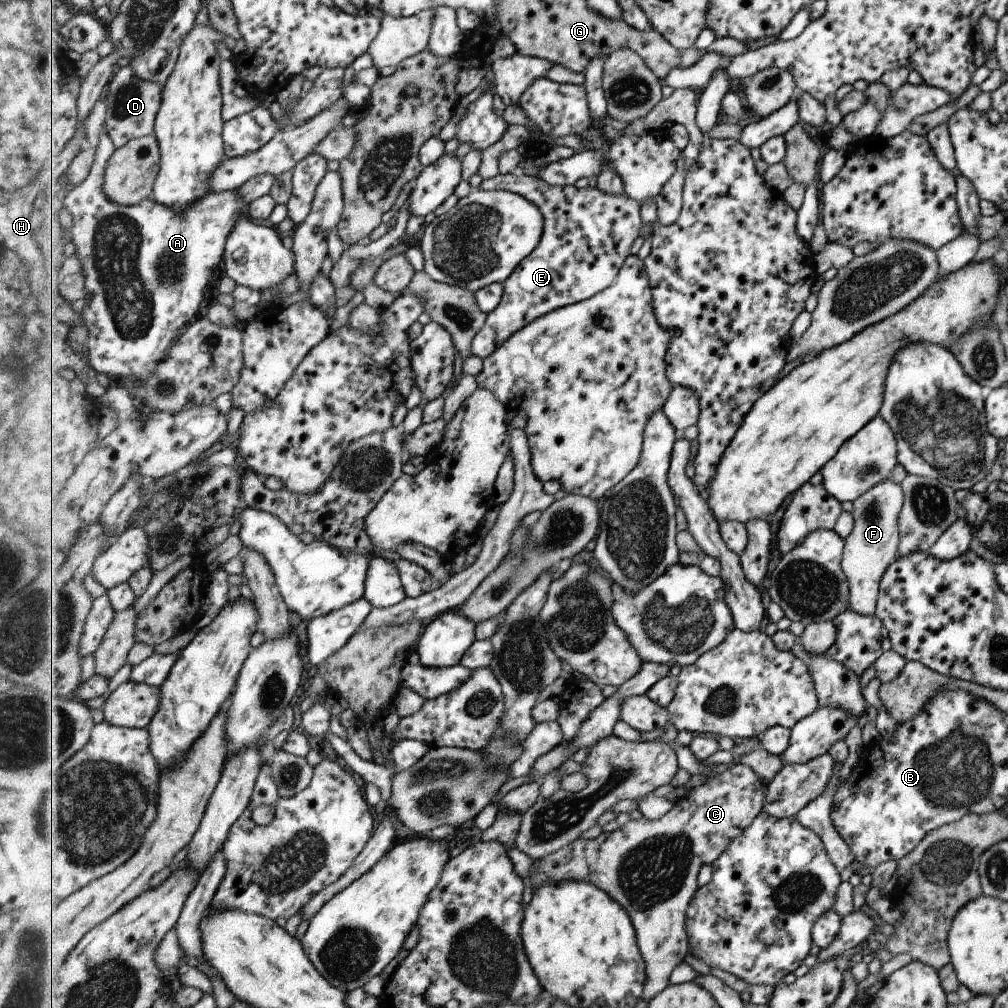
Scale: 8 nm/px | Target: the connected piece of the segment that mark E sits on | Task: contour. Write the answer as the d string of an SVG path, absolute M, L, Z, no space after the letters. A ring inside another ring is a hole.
M518 172L484 180L481 189L507 190L525 196L544 213L545 232L536 250L504 282L504 299L488 314L483 330L475 336L471 354L482 359L525 326L555 309L595 296L616 282L617 275L631 256L631 248L647 227L641 220L641 206L627 194L611 194L595 187L553 186L540 178Z

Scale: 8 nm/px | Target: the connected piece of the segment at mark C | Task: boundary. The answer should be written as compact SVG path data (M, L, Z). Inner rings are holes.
M737 763L715 775L697 787L691 794L673 803L672 809L657 820L645 817L631 819L623 826L603 832L593 839L577 838L573 844L559 849L541 859L537 872L531 876L532 890L539 890L548 882L584 880L604 889L631 914L636 926L637 942L648 965L648 982L645 983L644 999L647 1002L671 985L672 972L689 952L688 910L697 887L699 870L712 865L729 848L729 845L745 832L748 826L764 811L766 784L749 765Z

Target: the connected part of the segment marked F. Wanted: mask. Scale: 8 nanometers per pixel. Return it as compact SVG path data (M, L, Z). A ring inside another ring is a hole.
M882 480L863 495L852 500L851 518L853 527L844 538L842 568L849 584L849 607L847 610L861 616L874 614L878 584L883 572L895 560L898 547L898 514L903 502L901 487L891 480Z

